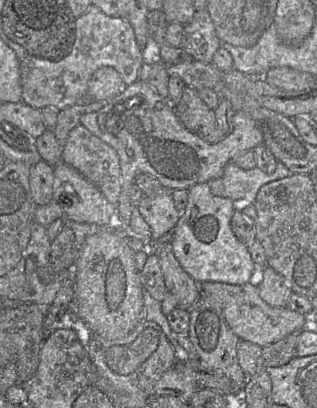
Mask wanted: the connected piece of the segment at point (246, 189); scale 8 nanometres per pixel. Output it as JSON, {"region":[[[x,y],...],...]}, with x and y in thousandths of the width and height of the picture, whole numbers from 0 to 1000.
{"region":[[[729,390],[710,404],[703,429],[662,441],[656,456],[672,478],[722,485],[748,502],[801,500],[811,473],[833,451],[912,434],[921,426],[886,397],[874,397],[868,419],[845,426],[814,409],[767,417]]]}

